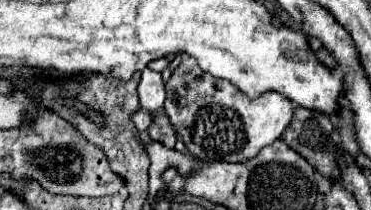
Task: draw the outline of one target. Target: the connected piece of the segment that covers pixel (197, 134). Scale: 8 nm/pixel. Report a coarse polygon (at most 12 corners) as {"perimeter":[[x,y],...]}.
{"perimeter":[[193,57],[163,109],[203,163],[247,161],[279,139],[293,105],[249,99]]}

